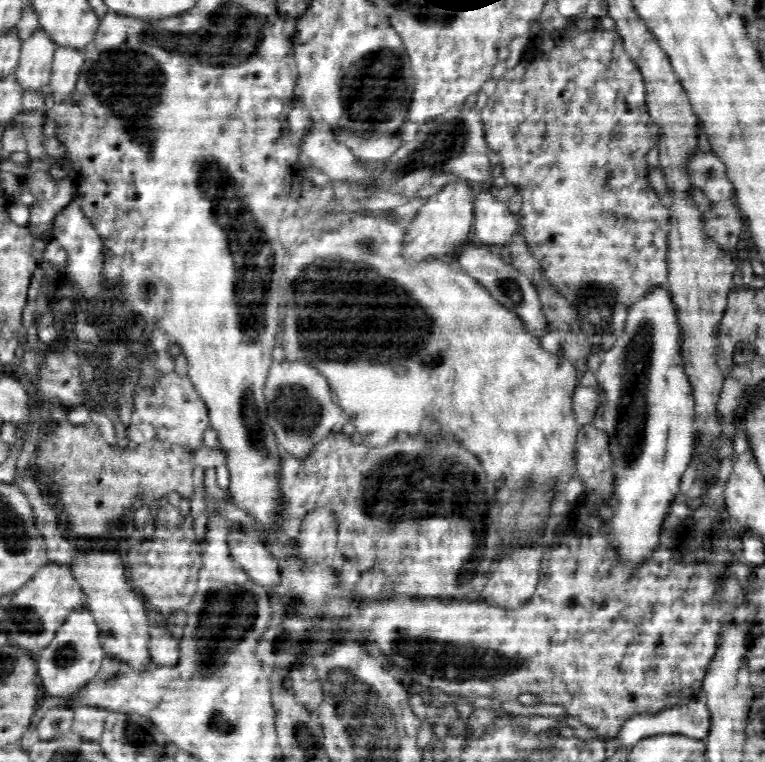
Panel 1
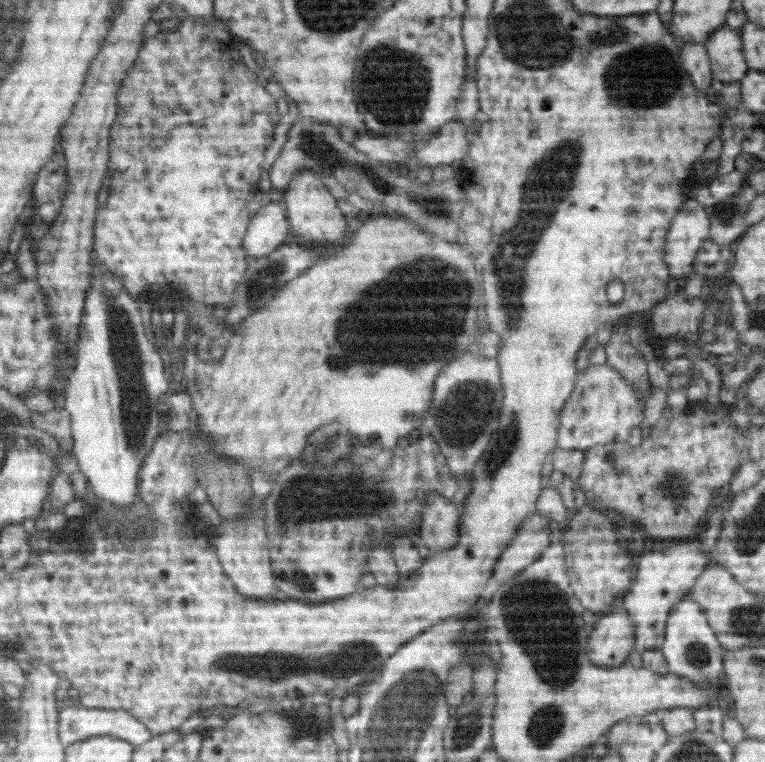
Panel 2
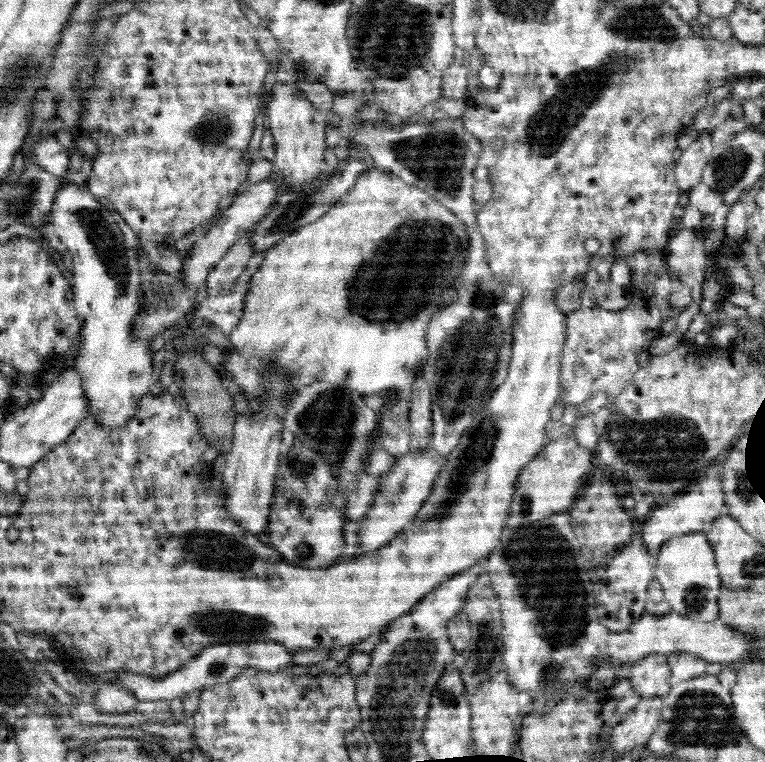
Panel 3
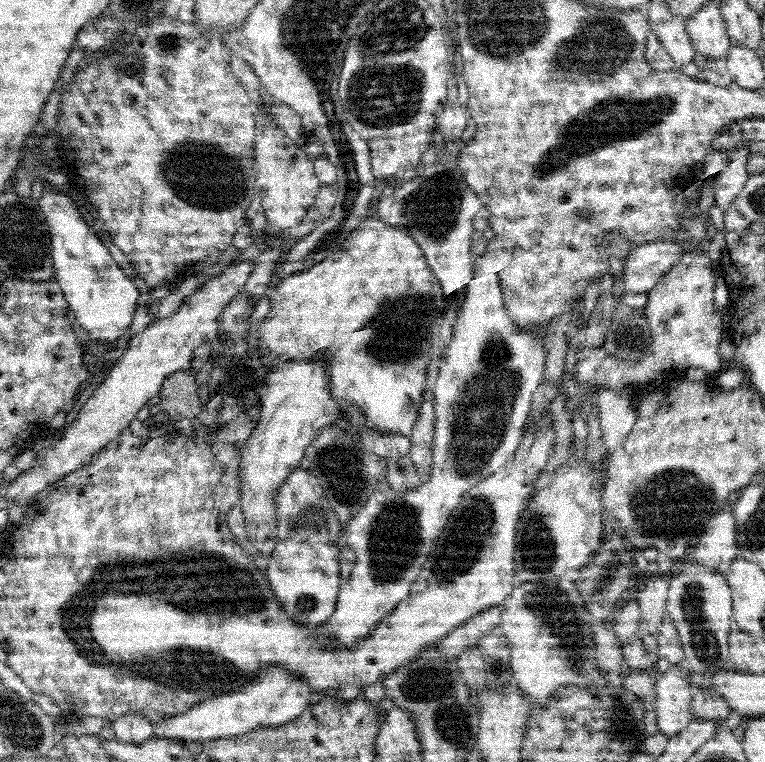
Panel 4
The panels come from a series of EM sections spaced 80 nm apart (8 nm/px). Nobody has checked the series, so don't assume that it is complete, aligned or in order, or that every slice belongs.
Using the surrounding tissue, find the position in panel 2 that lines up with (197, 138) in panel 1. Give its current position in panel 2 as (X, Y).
(567, 138)

